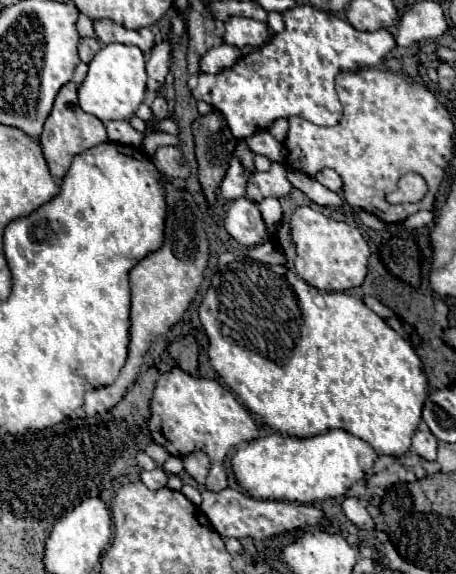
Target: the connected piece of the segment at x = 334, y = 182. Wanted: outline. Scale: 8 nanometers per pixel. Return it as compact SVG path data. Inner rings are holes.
M324 168L324 170L316 172L314 180L320 182L322 186L326 186L332 192L340 192L340 188L342 188L342 180L340 180L340 176L332 168Z

